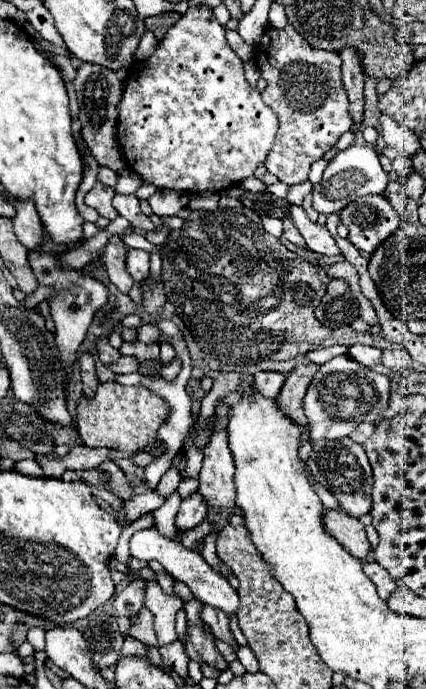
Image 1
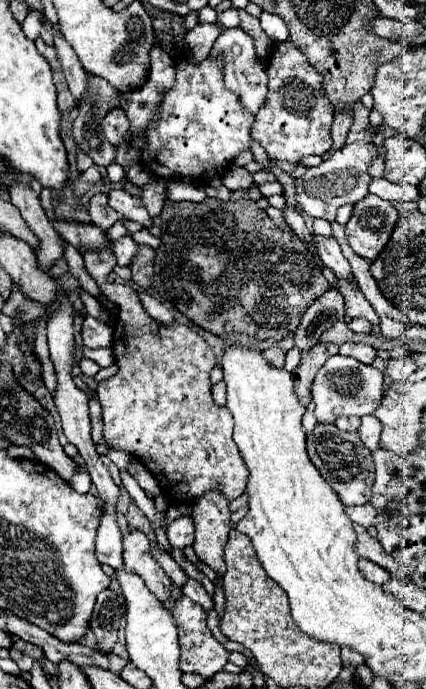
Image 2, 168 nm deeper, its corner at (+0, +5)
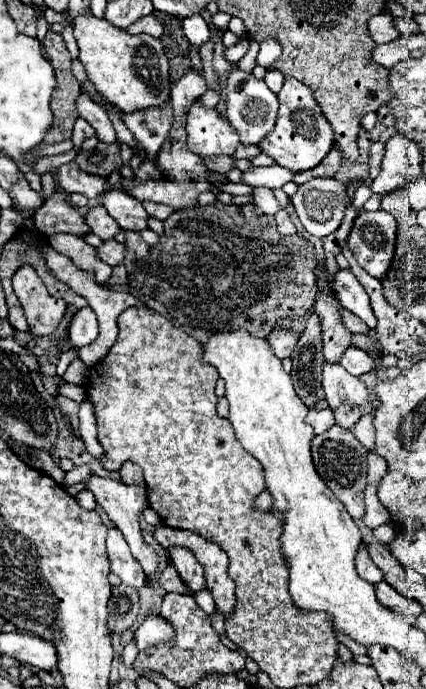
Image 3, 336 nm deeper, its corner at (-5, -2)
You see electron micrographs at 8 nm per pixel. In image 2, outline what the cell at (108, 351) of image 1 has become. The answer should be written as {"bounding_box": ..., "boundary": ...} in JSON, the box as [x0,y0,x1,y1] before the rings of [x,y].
{"bounding_box":[82,316,114,350],"boundary":[[[86,316],[84,326],[82,326],[82,342],[86,348],[90,348],[90,350],[110,348],[112,338],[114,338],[114,330],[110,326],[94,320],[92,316]]]}

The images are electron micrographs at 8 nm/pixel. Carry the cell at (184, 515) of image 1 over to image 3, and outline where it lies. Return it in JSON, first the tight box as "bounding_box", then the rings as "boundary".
{"bounding_box":[169,547,205,595],"boundary":[[[173,547],[169,553],[171,553],[175,569],[179,571],[179,577],[183,579],[183,583],[187,583],[185,593],[195,595],[197,591],[201,591],[205,587],[205,575],[203,575],[203,567],[195,559],[195,555],[191,551],[187,551],[185,547]]]}

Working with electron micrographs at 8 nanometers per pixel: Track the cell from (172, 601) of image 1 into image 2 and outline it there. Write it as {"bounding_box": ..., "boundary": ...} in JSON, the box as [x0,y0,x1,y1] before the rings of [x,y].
{"bounding_box":[122,530,172,604],"boundary":[[[132,530],[128,536],[124,536],[122,542],[124,542],[124,568],[128,572],[138,574],[144,580],[146,588],[162,604],[166,604],[172,598],[172,582],[160,568],[160,564],[148,554],[150,540],[142,532]]]}

